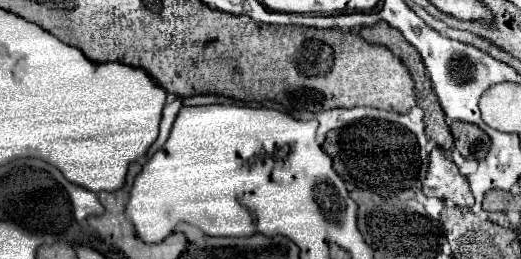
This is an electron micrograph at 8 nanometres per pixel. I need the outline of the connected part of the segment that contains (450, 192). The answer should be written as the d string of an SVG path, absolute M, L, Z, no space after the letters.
M434 147L430 153L430 167L422 189L426 197L438 197L454 207L474 205L468 179L460 175L456 163L444 151L440 151L440 147Z

